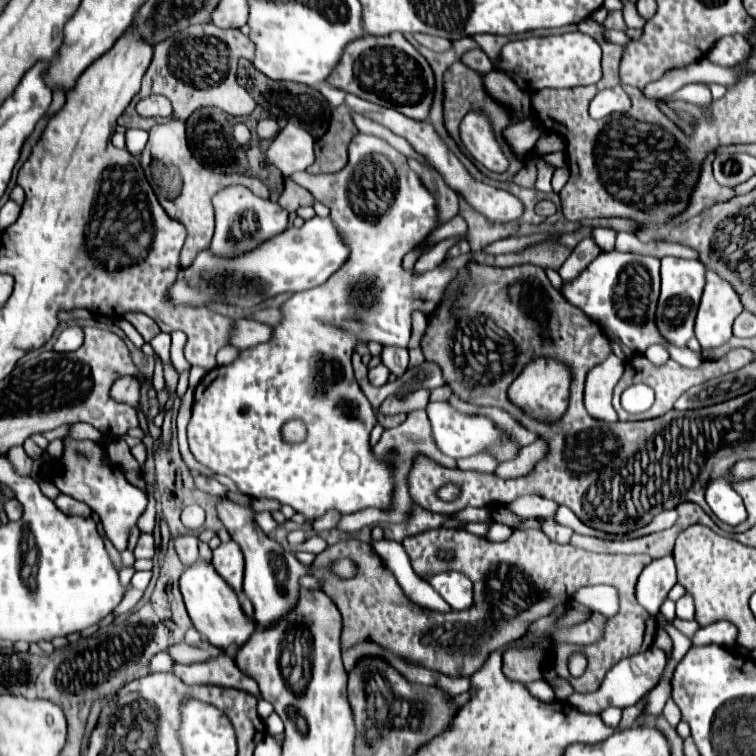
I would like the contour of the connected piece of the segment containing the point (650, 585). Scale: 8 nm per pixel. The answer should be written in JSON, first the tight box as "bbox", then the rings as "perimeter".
{"bbox":[636,555,676,615],"perimeter":[[[672,555],[660,557],[644,567],[636,583],[636,599],[650,613],[656,615],[668,591],[676,585],[676,563]]]}

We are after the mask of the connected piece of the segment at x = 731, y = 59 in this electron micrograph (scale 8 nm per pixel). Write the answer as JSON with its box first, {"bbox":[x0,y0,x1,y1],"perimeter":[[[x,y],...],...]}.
{"bbox":[708,35,752,67],"perimeter":[[[730,35],[730,37],[722,37],[720,41],[714,43],[714,47],[708,51],[708,59],[722,67],[734,67],[736,63],[748,59],[750,51],[752,51],[752,47],[744,37]]]}

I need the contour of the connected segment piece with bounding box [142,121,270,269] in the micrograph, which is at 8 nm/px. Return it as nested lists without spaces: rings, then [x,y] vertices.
[[[172,121],[166,125],[154,125],[150,129],[150,139],[146,143],[146,149],[142,151],[142,165],[144,165],[146,177],[154,189],[160,205],[164,207],[164,211],[172,219],[180,221],[188,231],[186,243],[180,253],[180,269],[190,267],[192,261],[196,259],[196,255],[210,245],[210,239],[214,233],[212,195],[216,195],[216,191],[220,191],[228,185],[244,185],[258,197],[266,199],[270,195],[268,187],[258,177],[248,177],[248,175],[240,175],[240,173],[218,175],[218,173],[204,169],[190,153],[188,143],[186,143],[184,123],[180,123],[180,121]]]

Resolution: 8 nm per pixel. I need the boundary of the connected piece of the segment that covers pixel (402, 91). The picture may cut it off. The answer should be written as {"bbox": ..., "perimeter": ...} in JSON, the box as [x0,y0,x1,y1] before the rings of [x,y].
{"bbox":[328,33,434,121],"perimeter":[[[390,33],[386,37],[364,35],[352,41],[328,77],[328,83],[370,103],[396,109],[416,121],[428,119],[434,99],[434,71],[402,33]]]}

